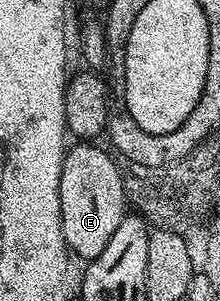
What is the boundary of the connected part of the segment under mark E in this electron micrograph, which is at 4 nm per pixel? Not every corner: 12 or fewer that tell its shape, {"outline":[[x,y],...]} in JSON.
{"outline":[[91,140],[64,153],[61,232],[84,263],[129,210],[120,163]]}

